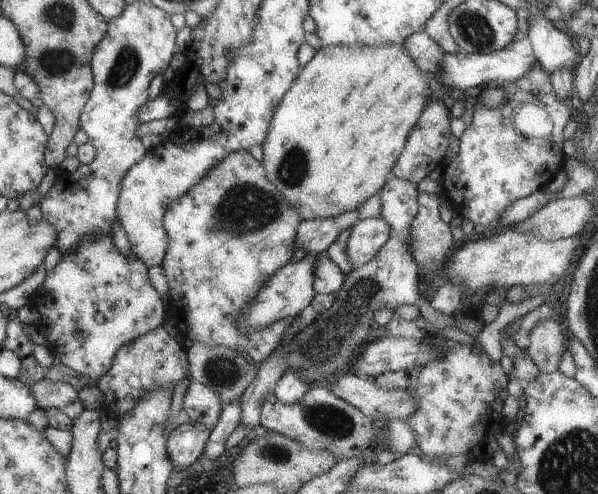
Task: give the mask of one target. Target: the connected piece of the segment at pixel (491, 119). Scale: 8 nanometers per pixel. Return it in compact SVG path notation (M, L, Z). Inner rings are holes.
M532 66L516 81L490 83L489 87L500 86L506 90L508 99L505 104L497 108L487 108L475 103L473 119L460 139L460 147L453 161L445 161L437 174L442 187L442 194L454 208L455 213L468 218L472 223L483 225L487 233L498 232L502 227L498 219L506 207L520 197L526 197L535 191L542 190L553 180L557 171L563 167L566 155L562 151L564 140L564 126L573 117L575 110L571 100L562 99L551 84L551 75L540 67Z

